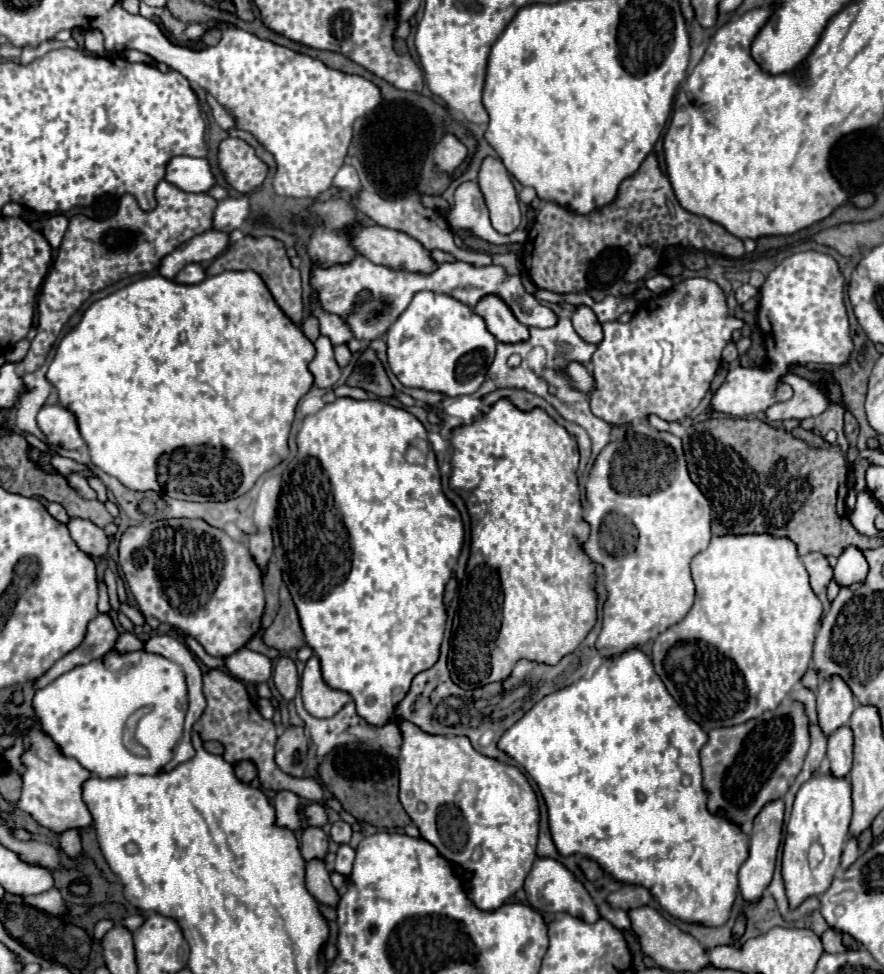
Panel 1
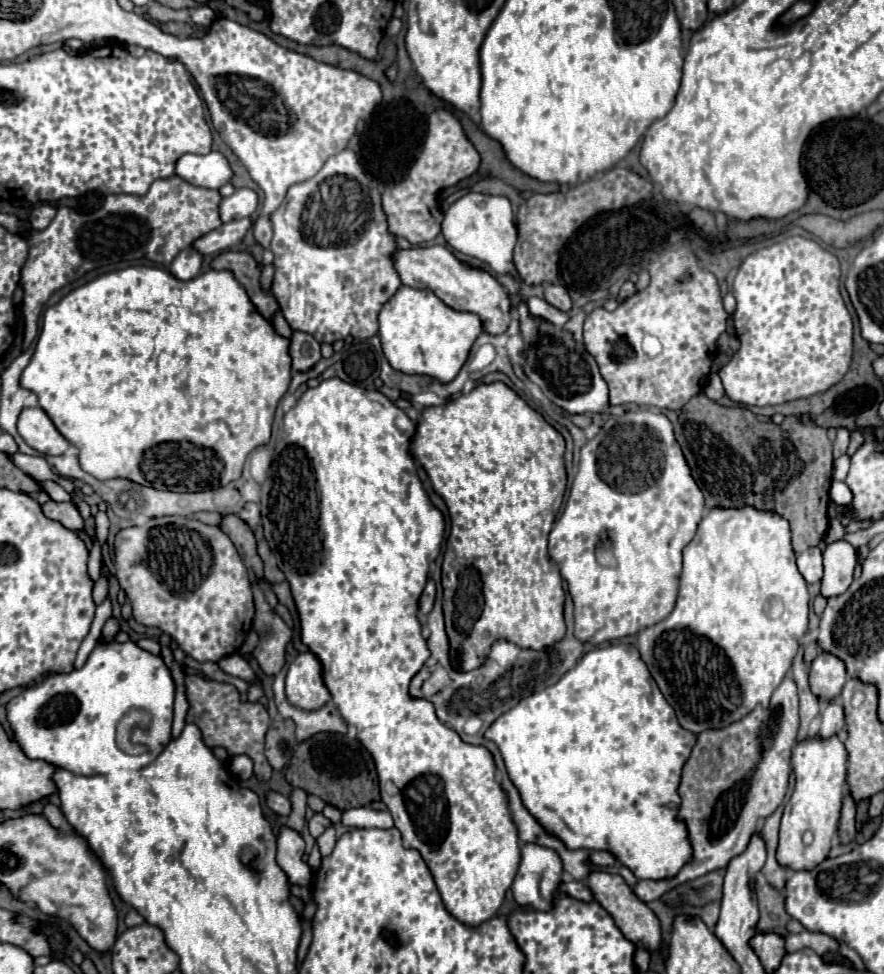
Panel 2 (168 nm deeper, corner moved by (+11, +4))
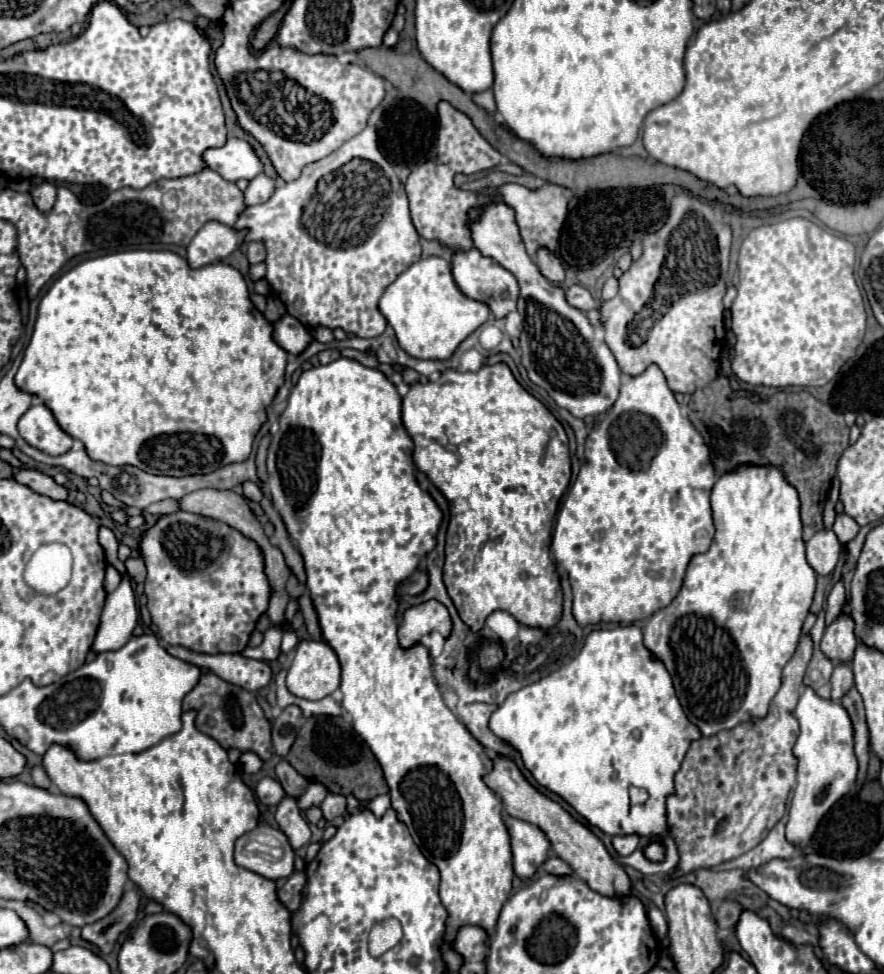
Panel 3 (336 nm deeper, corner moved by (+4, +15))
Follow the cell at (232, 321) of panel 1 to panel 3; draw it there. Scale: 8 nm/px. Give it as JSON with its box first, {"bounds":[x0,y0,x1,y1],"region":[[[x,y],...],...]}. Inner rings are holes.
{"bounds":[14,251,288,477],"region":[[[120,251],[104,257],[86,259],[58,277],[38,303],[38,317],[30,343],[24,351],[20,369],[14,383],[20,391],[38,395],[44,405],[52,411],[54,419],[72,439],[80,439],[86,453],[94,461],[108,465],[134,465],[146,473],[160,473],[170,477],[186,477],[198,473],[212,473],[228,463],[246,461],[252,451],[252,441],[266,421],[266,407],[272,403],[278,387],[284,383],[288,353],[276,345],[272,339],[272,325],[264,315],[252,305],[248,297],[248,287],[240,271],[224,263],[204,265],[192,269],[184,257],[172,251]]]}

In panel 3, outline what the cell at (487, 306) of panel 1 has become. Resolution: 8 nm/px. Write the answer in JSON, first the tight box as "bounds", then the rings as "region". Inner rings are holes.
{"bounds":[452,249,518,319],"region":[[[470,249],[466,253],[454,253],[452,255],[452,275],[454,281],[458,283],[458,287],[462,289],[464,295],[486,303],[496,319],[506,317],[508,311],[516,309],[516,301],[518,301],[518,283],[516,277],[506,271],[502,265],[498,265],[494,259],[484,257],[478,249]]]}

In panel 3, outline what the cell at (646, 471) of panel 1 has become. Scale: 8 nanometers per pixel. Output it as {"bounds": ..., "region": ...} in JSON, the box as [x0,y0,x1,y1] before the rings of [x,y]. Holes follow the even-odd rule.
{"bounds":[552,365,716,627],"region":[[[648,365],[644,373],[640,373],[636,377],[624,377],[618,399],[614,401],[614,405],[610,409],[606,409],[604,413],[600,413],[596,417],[594,429],[590,431],[590,435],[586,439],[584,465],[580,467],[580,473],[558,511],[554,537],[552,537],[552,555],[554,555],[556,563],[568,571],[568,581],[574,591],[574,617],[576,617],[576,621],[580,621],[582,627],[598,625],[602,621],[628,625],[628,623],[634,623],[640,619],[648,619],[652,613],[656,613],[656,609],[662,609],[664,605],[672,603],[672,599],[676,597],[676,593],[682,587],[684,573],[686,573],[690,559],[698,553],[706,553],[710,547],[710,541],[714,537],[712,509],[710,509],[710,491],[712,491],[714,481],[716,481],[716,475],[714,475],[714,467],[710,461],[708,445],[704,443],[704,439],[696,431],[696,427],[690,423],[690,419],[682,415],[682,409],[680,409],[674,393],[668,389],[666,377],[660,371],[660,367]]]}

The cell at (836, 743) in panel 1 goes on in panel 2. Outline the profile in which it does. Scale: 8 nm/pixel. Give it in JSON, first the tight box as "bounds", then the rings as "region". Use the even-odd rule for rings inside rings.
{"bounds":[821,702,845,738],"region":[[[829,702],[827,706],[823,706],[821,712],[821,736],[829,738],[833,734],[841,734],[845,726],[845,718],[843,718],[843,706],[839,702]]]}

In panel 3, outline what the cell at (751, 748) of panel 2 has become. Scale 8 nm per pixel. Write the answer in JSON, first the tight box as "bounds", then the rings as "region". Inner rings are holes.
{"bounds":[666,635,812,875],"region":[[[802,635],[794,657],[784,667],[782,687],[772,699],[768,717],[692,741],[680,771],[674,777],[676,793],[666,799],[668,831],[674,839],[682,839],[676,875],[714,867],[722,861],[744,855],[754,849],[762,841],[762,835],[766,837],[768,831],[782,819],[788,793],[796,783],[796,759],[792,757],[792,745],[796,743],[798,729],[796,719],[788,713],[788,709],[792,709],[800,697],[810,657],[812,637]]]}

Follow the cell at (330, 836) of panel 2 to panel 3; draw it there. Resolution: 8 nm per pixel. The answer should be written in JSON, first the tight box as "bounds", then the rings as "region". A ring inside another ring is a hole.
{"bounds":[318,793,346,821],"region":[[[328,793],[326,799],[318,807],[322,809],[322,815],[326,821],[334,821],[346,813],[346,797],[336,795],[336,793]]]}

